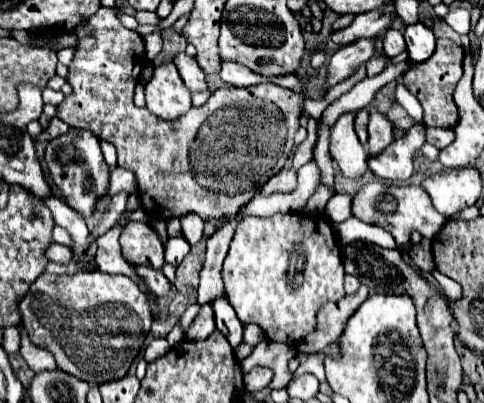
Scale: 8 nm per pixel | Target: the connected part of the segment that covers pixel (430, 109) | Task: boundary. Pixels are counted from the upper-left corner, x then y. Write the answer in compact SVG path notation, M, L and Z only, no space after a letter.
M438 38L437 49L425 63L415 63L403 75L405 87L421 101L423 105L423 123L425 127L445 127L453 129L457 125L457 105L453 105L451 83L459 81L463 75L463 60L465 51L451 39Z

